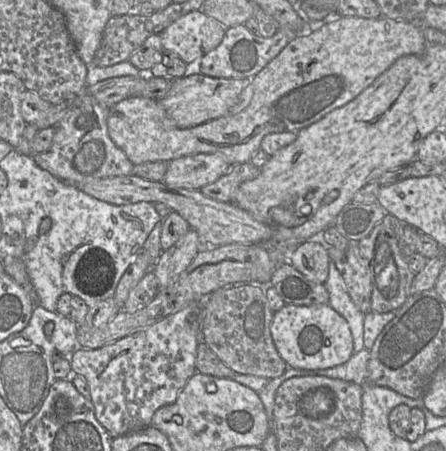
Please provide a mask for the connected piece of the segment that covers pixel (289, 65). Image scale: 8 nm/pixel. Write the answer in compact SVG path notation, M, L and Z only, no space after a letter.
M333 16L312 27L309 34L297 34L285 48L252 78L253 97L240 113L219 117L203 124L180 128L168 116L159 100L133 96L109 108L108 134L134 164L171 160L199 153L213 153L224 157L231 165L250 162L260 149L262 139L270 133L298 132L342 107L370 86L398 58L424 53L428 43L422 26L416 21L395 20L381 16L375 19Z

